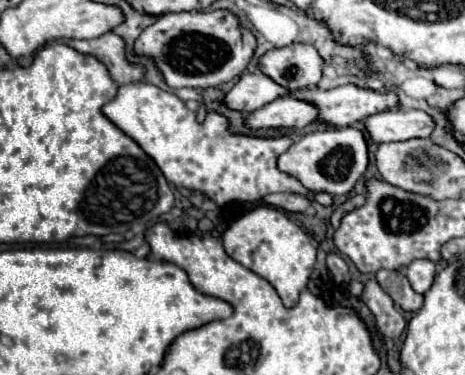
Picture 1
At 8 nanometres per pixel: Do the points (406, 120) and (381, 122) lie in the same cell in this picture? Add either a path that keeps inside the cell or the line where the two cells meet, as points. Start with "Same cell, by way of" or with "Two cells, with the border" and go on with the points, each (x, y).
Same cell, by way of (393, 119)

